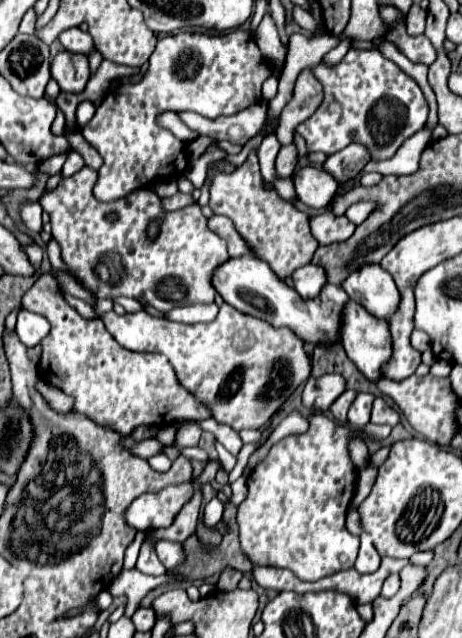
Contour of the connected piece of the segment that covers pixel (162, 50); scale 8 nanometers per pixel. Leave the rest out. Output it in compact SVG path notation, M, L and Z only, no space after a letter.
M231 30L227 34L203 34L203 32L179 32L165 36L157 42L155 52L149 58L149 70L143 76L139 84L133 86L123 86L117 88L115 92L111 90L103 102L97 106L95 116L91 122L81 130L85 140L97 148L97 152L103 156L105 164L99 168L99 182L103 186L95 186L95 198L103 202L111 202L119 196L125 196L129 190L135 190L139 186L149 186L159 178L177 178L185 172L187 168L187 156L185 156L185 144L177 140L171 132L161 130L159 126L153 124L155 116L159 112L175 110L191 110L207 118L219 118L219 116L231 116L247 106L255 104L261 100L261 84L267 76L267 64L265 58L261 56L255 36L249 30Z

